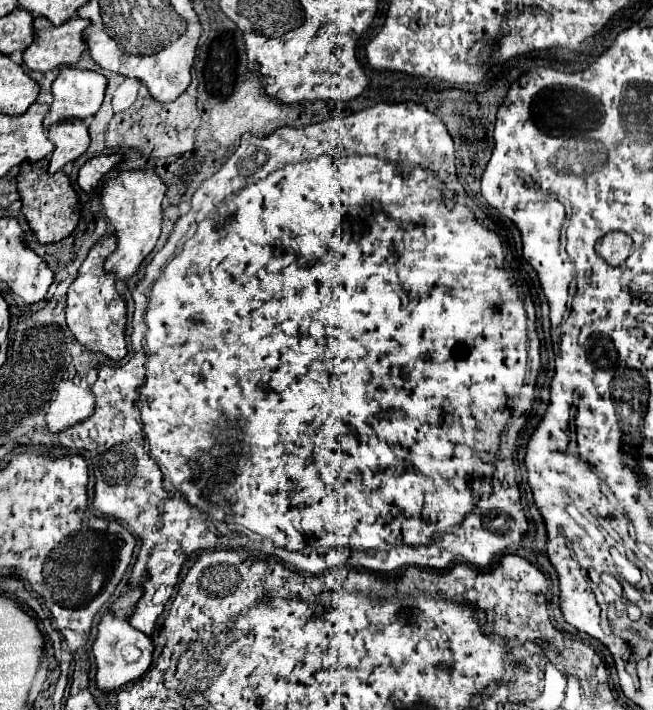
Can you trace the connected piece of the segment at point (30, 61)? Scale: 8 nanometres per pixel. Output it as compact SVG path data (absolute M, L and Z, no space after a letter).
M36 17L34 41L24 51L24 65L40 73L56 69L60 65L74 65L86 51L84 29L88 25L90 21L76 17L56 27L46 17Z

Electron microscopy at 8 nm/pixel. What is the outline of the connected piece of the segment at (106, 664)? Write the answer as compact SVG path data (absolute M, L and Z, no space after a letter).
M136 589L132 593L122 595L112 605L116 615L104 615L100 625L98 625L98 637L94 641L92 653L96 657L96 667L98 667L98 671L96 671L96 689L102 691L102 693L110 693L110 691L118 689L120 685L136 681L144 671L148 671L148 667L152 663L152 641L150 641L150 637L126 623L126 617L130 615L130 609L138 601L140 593L142 591Z

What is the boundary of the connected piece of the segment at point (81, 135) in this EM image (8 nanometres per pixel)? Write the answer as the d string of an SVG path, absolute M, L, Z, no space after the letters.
M72 119L64 123L54 123L48 129L48 137L54 143L54 153L50 159L50 173L56 173L62 165L76 161L90 145L88 127L82 119Z

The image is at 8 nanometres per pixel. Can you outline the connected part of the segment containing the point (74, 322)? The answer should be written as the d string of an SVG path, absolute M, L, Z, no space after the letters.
M114 233L100 237L100 241L90 249L88 257L84 259L78 277L68 287L68 307L66 307L66 321L74 339L78 339L86 349L100 351L110 359L122 359L126 349L126 301L120 297L116 289L116 279L108 271L104 271L104 261L108 255L114 253Z

